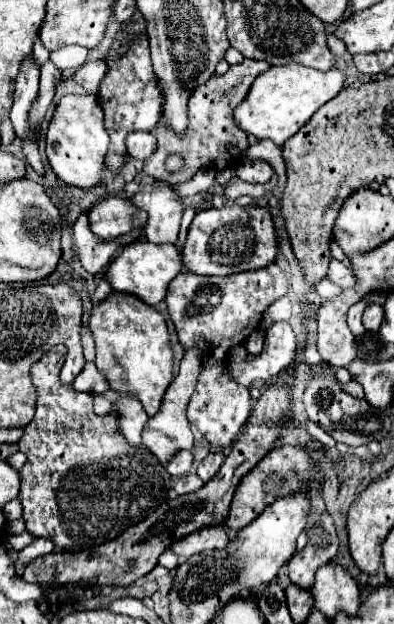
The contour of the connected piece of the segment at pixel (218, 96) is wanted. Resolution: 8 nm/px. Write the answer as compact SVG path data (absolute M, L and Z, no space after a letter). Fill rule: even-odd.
M245 59L243 63L231 65L227 73L223 75L211 75L205 83L197 85L189 97L189 125L185 135L177 135L171 127L159 123L155 127L155 137L157 137L157 151L145 161L145 173L153 179L165 181L169 185L179 185L189 181L201 167L213 167L217 171L223 171L227 167L239 167L239 157L241 153L245 155L247 147L249 147L249 139L247 133L243 129L237 127L235 119L233 119L233 111L235 105L239 105L245 97L247 91L251 89L251 83L265 73L267 69L271 69L271 65L267 61L251 61ZM169 153L179 153L185 159L185 167L179 173L167 173L165 171L165 159Z

